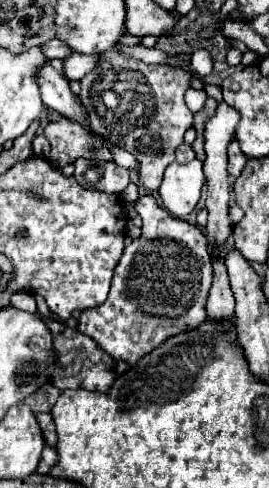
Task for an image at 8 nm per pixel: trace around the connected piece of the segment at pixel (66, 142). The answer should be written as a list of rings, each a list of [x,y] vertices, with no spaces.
[[[61,118],[59,122],[49,122],[43,134],[51,144],[51,162],[57,168],[63,168],[67,162],[75,162],[77,158],[111,160],[111,152],[107,152],[103,140],[73,120]]]

